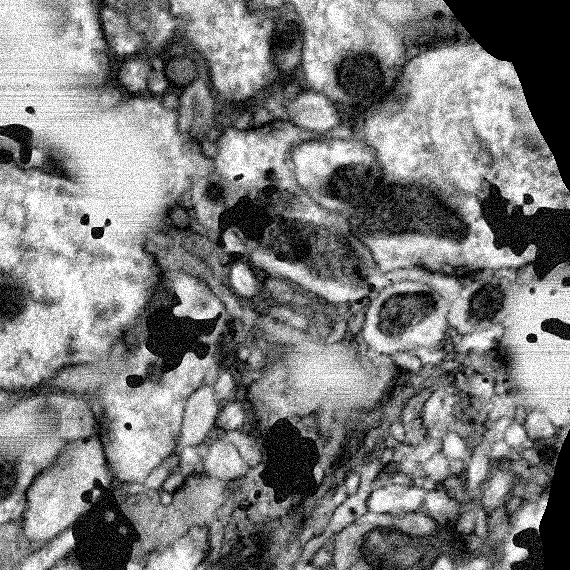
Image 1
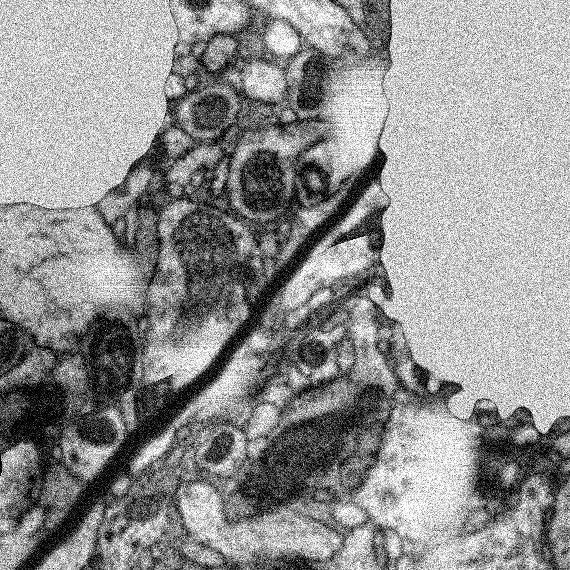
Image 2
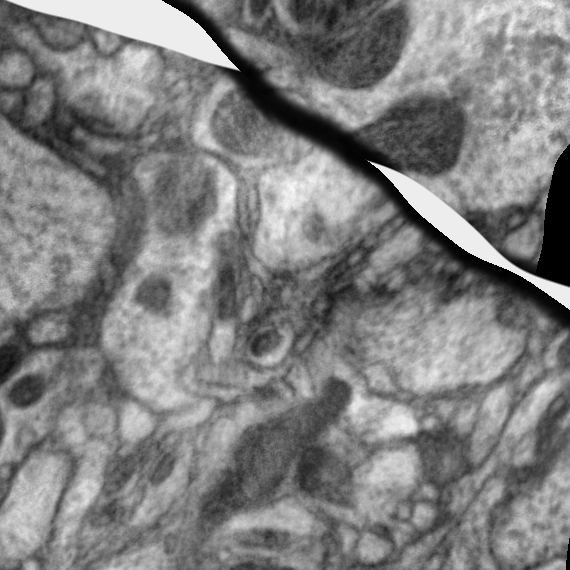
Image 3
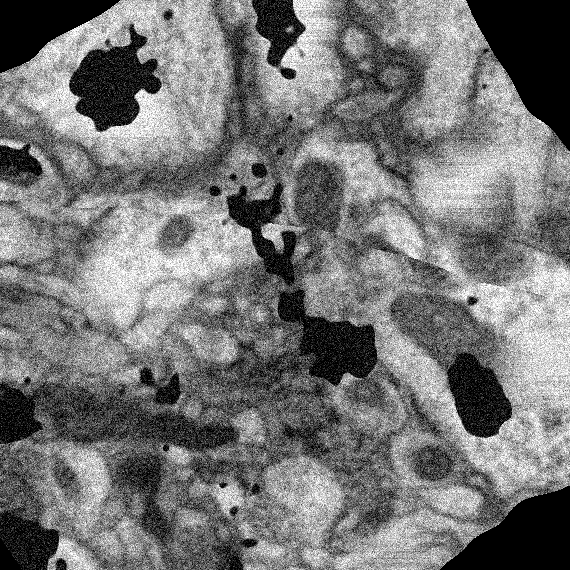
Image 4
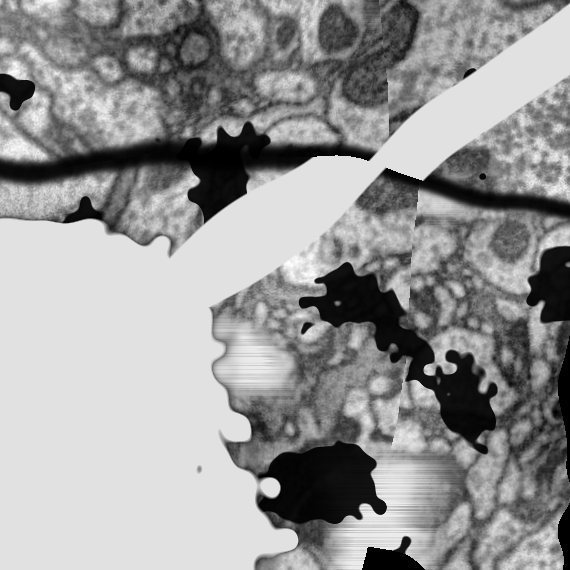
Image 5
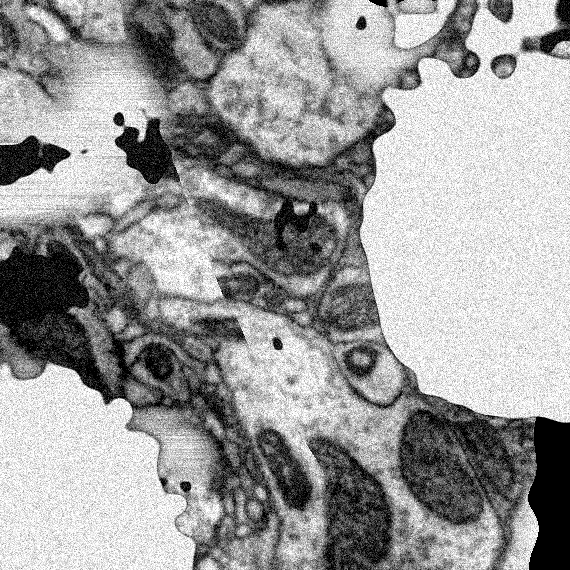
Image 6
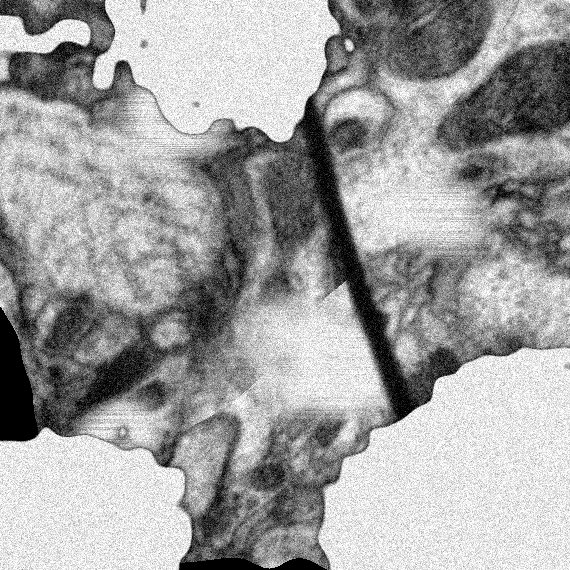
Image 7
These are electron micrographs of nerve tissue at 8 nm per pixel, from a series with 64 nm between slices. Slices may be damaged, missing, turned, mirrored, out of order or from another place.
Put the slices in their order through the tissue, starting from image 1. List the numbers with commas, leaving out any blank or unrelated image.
1, 4, 5, 3, 7, 6, 2

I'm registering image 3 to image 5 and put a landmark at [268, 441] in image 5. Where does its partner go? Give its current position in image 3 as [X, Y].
[268, 408]

